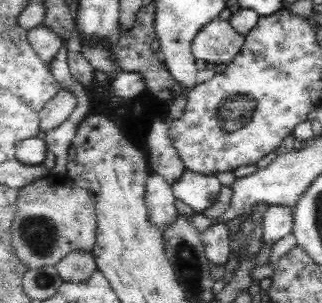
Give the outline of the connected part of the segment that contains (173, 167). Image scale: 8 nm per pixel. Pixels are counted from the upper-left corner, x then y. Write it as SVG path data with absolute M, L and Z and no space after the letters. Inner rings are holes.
M155 118L146 135L148 170L155 172L172 186L183 172L184 164L171 145L167 120Z

